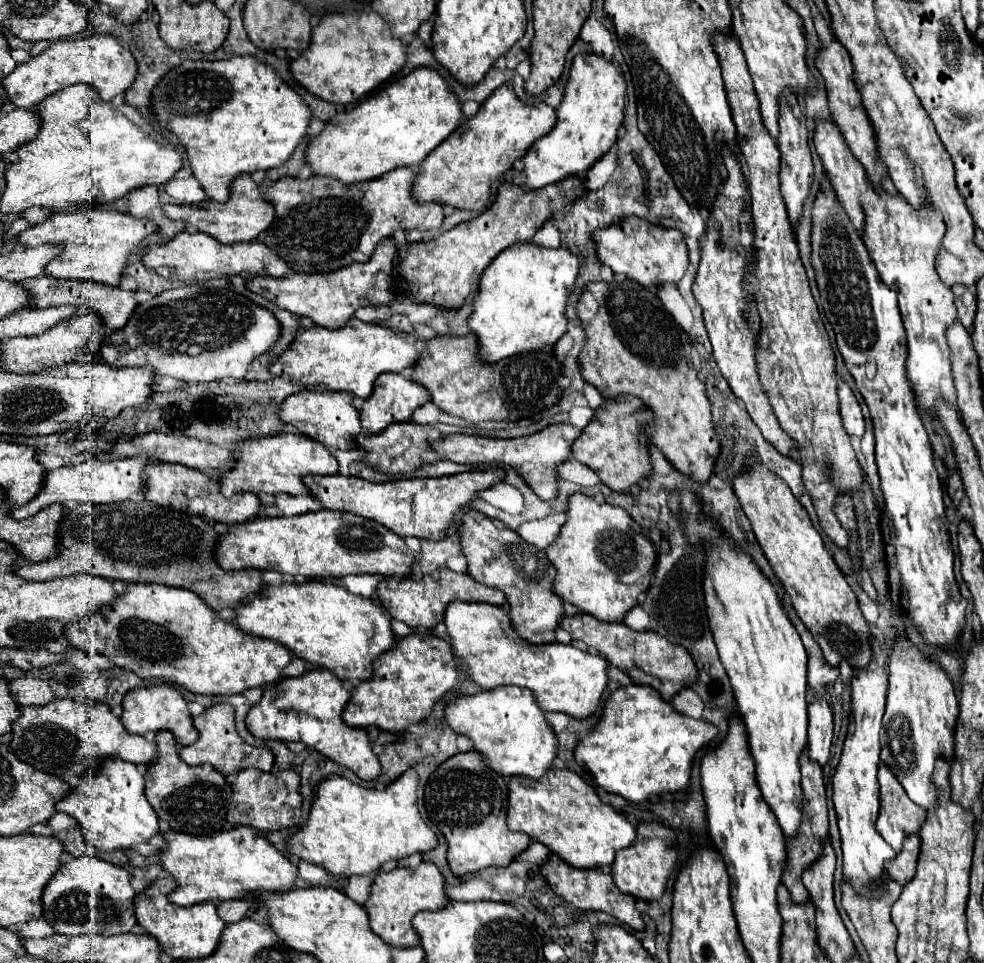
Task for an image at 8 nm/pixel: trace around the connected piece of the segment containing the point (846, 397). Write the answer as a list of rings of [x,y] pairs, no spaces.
[[[843,379],[839,381],[839,401],[841,401],[841,417],[843,417],[843,425],[845,425],[847,433],[855,435],[855,437],[863,437],[865,419],[863,419],[859,401]]]

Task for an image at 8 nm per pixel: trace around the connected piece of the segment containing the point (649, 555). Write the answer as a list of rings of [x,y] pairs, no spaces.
[[[573,493],[569,497],[567,523],[561,535],[547,547],[547,557],[557,567],[555,593],[563,601],[601,619],[621,623],[625,613],[639,603],[639,595],[649,589],[645,575],[655,569],[657,551],[647,533],[623,509],[609,503],[597,503],[593,497]]]

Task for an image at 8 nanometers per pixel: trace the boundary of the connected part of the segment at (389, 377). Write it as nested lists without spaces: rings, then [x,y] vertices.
[[[383,373],[375,381],[373,395],[369,399],[365,399],[365,403],[361,405],[361,425],[365,429],[369,429],[371,433],[381,433],[381,429],[385,429],[391,423],[409,421],[413,411],[423,407],[427,401],[429,401],[429,391],[423,385],[419,385],[417,381],[405,379],[399,373]]]

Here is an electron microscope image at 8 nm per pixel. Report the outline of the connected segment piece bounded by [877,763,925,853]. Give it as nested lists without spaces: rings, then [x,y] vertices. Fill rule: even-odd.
[[[883,763],[879,765],[879,785],[881,809],[877,831],[893,847],[893,851],[899,853],[903,841],[909,835],[917,835],[921,831],[921,825],[925,823],[925,809],[913,805],[913,801],[905,797],[905,789],[901,789],[901,783],[893,777],[893,773],[889,773]]]

